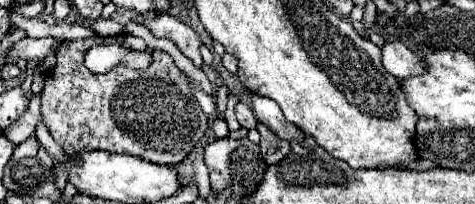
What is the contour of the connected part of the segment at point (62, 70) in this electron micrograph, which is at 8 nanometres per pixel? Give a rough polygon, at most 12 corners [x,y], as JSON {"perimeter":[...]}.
{"perimeter":[[69,40],[41,92],[63,150],[179,164],[209,128],[171,56],[85,68]]}

